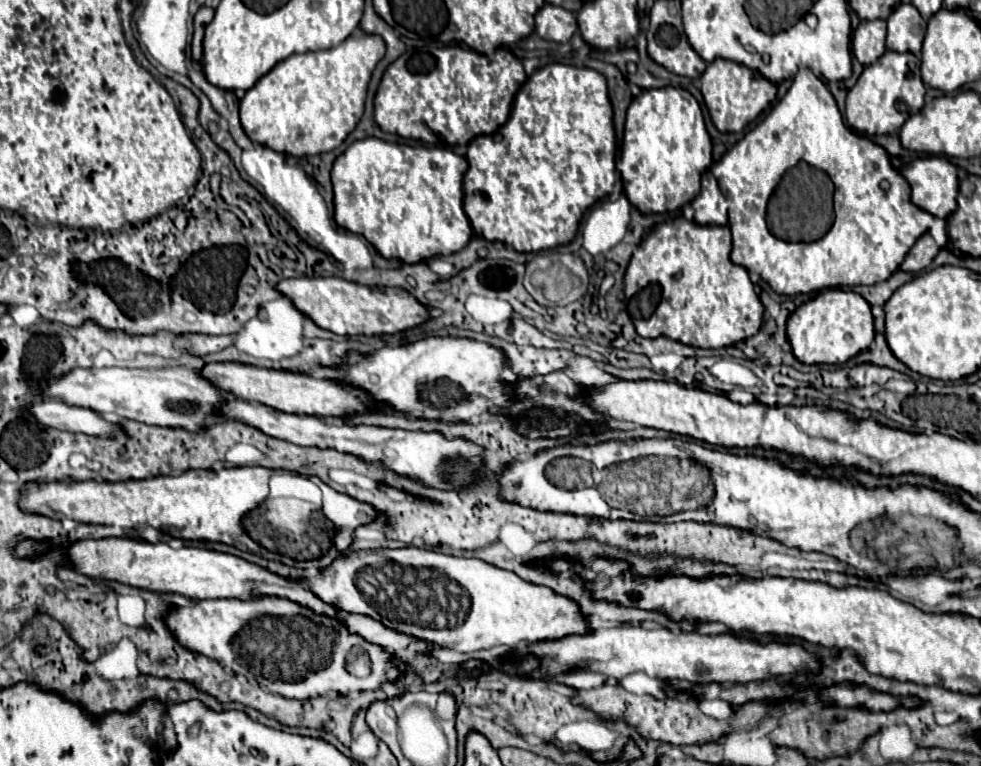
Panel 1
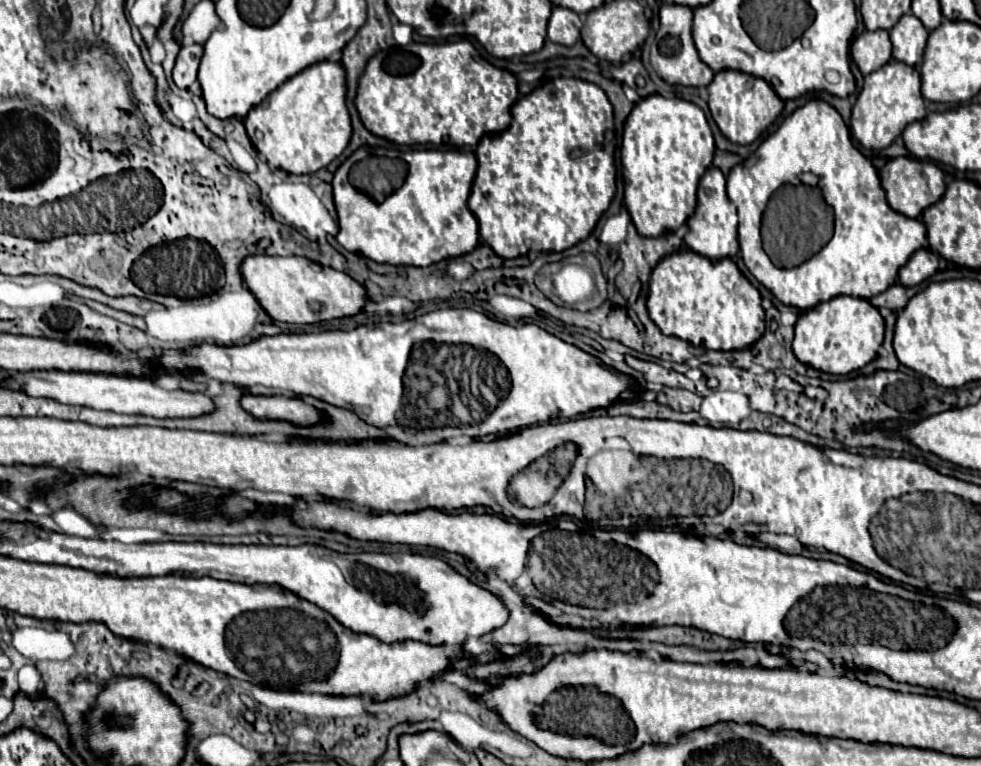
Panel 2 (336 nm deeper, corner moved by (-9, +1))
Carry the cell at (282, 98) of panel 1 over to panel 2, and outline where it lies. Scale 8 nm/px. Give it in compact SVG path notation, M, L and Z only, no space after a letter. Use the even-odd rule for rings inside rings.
M322 60L288 78L244 118L254 148L272 168L310 174L336 160L350 142L352 122L346 108L346 68L342 62Z

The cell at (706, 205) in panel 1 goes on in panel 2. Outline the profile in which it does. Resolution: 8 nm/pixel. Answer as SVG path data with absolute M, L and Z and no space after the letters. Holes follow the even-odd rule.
M710 166L706 174L702 176L698 184L698 208L696 212L688 218L688 228L690 232L684 236L684 242L688 244L690 250L706 256L706 258L728 258L734 256L739 250L738 234L738 210L736 204L730 202L726 191L726 178L716 166Z

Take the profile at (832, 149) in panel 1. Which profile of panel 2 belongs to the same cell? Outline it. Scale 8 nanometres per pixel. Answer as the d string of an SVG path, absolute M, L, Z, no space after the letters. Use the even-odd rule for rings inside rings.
M812 98L804 106L796 108L782 126L768 136L752 154L750 164L736 164L730 170L730 178L726 178L728 196L732 204L738 208L738 240L740 240L740 256L754 278L764 284L782 304L796 306L800 310L814 308L820 302L832 300L834 296L856 296L856 298L872 298L896 282L898 270L908 262L908 258L922 246L926 248L926 224L920 218L906 218L894 212L886 202L886 192L880 184L878 170L870 164L870 160L852 144L848 126L844 124L840 112L824 100ZM798 172L811 172L819 178L818 187L826 203L838 216L838 228L834 232L830 244L822 248L798 268L778 268L764 252L761 240L761 216L772 193L783 184L798 185Z

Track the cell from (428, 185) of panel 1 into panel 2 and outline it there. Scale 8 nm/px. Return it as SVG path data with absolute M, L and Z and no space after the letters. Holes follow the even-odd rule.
M458 149L410 150L404 152L402 158L410 166L408 176L404 184L382 202L376 202L350 184L348 172L354 164L352 158L336 170L332 186L336 212L340 212L340 232L336 236L338 244L376 262L422 268L472 252L480 240L476 216L468 208L476 156Z

